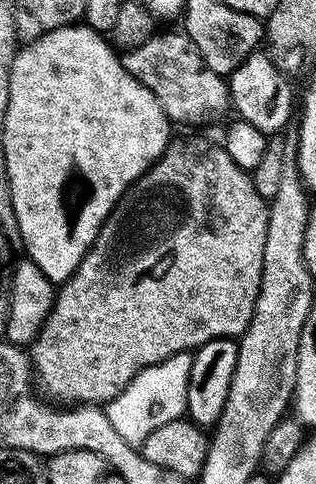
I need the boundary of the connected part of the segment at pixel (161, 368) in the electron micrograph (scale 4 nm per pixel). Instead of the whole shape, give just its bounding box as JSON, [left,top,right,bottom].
[105,352,191,446]

